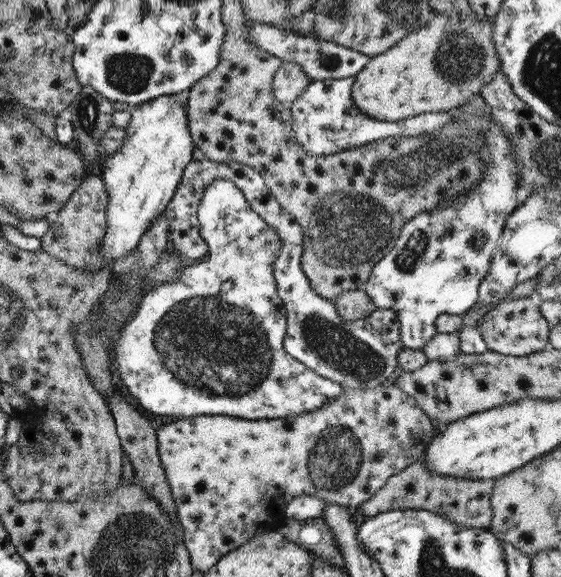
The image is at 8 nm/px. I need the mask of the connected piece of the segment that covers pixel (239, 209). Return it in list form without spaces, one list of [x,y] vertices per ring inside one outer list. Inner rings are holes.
[[[226,179],[213,180],[205,188],[197,209],[197,220],[200,225],[201,236],[208,246],[208,256],[206,259],[193,262],[188,267],[182,267],[174,281],[170,281],[170,283],[162,281],[162,283],[154,283],[154,286],[145,288],[142,301],[140,301],[132,317],[122,326],[120,337],[114,341],[112,370],[120,378],[120,382],[122,382],[120,385],[124,386],[128,390],[128,394],[134,396],[138,400],[138,404],[148,412],[158,416],[176,416],[178,419],[202,415],[222,415],[246,420],[286,418],[286,416],[298,416],[298,414],[318,410],[328,400],[340,396],[344,388],[338,383],[318,376],[313,370],[306,368],[283,349],[286,328],[285,311],[282,307],[282,301],[276,294],[276,281],[274,281],[274,275],[272,275],[272,262],[281,250],[281,242],[279,242],[276,231],[270,225],[266,225],[262,218],[250,209],[238,188]]]

